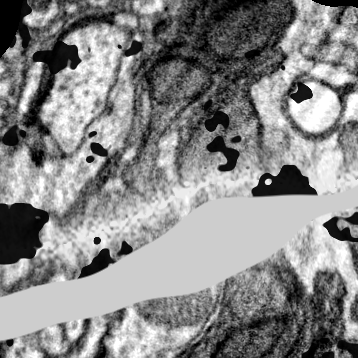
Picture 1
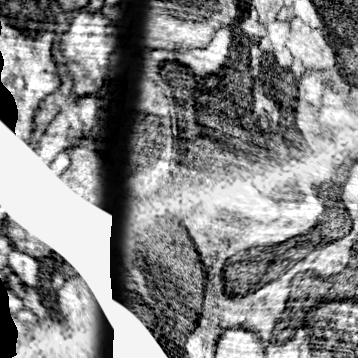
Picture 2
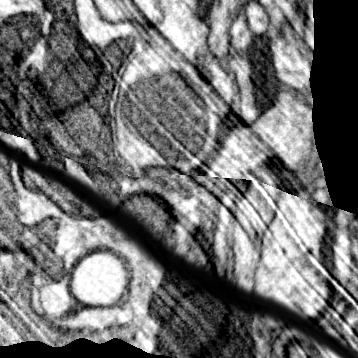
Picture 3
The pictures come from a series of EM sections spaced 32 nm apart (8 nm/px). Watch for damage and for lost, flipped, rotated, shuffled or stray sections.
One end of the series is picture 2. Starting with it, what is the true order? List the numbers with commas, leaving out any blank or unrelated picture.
2, 3, 1

